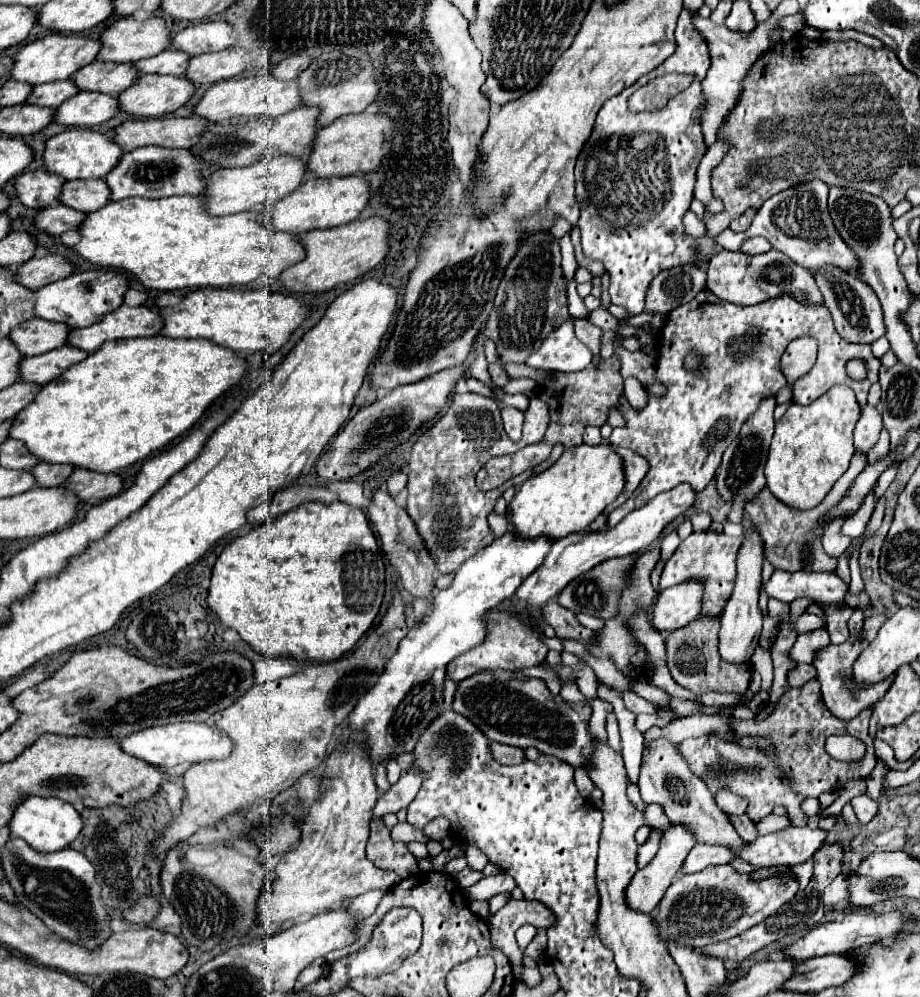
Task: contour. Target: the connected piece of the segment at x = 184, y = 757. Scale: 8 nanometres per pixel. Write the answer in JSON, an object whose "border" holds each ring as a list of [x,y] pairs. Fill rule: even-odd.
{"border":[[[177,722],[177,724],[155,726],[155,728],[131,734],[121,742],[121,746],[123,750],[127,750],[129,754],[135,754],[137,758],[165,768],[165,766],[177,766],[177,764],[197,764],[197,762],[227,758],[233,750],[233,740],[217,726],[211,726],[205,722]]]}

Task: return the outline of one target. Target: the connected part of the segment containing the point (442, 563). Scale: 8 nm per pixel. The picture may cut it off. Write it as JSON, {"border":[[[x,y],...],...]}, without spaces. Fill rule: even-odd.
{"border":[[[467,392],[453,394],[447,412],[439,416],[431,428],[425,428],[417,434],[409,458],[407,512],[417,522],[417,530],[421,530],[425,546],[429,546],[429,550],[433,550],[433,554],[437,556],[437,570],[441,574],[455,572],[467,558],[471,558],[489,542],[493,542],[487,516],[493,512],[497,498],[507,490],[507,486],[519,486],[527,478],[549,468],[561,456],[563,446],[555,444],[551,456],[543,464],[523,472],[519,478],[509,480],[509,484],[499,486],[497,492],[477,490],[475,474],[483,468],[487,460],[503,454],[513,454],[525,448],[527,444],[539,442],[545,434],[547,424],[549,424],[547,404],[541,402],[541,398],[537,396],[531,398],[529,408],[525,410],[523,436],[519,442],[513,442],[503,430],[497,402],[493,398]]]}

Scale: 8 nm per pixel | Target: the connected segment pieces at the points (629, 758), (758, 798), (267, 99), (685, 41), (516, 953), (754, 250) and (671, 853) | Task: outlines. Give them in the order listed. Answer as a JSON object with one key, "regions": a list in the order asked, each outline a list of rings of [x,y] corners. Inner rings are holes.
{"regions":[[[[599,688],[597,694],[599,694],[599,698],[609,700],[615,708],[615,716],[619,720],[619,730],[621,730],[621,742],[623,742],[625,770],[627,770],[627,776],[633,782],[637,782],[639,768],[641,768],[641,756],[643,756],[643,734],[637,732],[637,728],[635,728],[635,714],[631,714],[623,706],[617,692],[607,690],[607,688]]],[[[809,680],[807,684],[803,684],[801,688],[789,688],[775,704],[773,704],[773,712],[763,718],[763,720],[757,720],[757,718],[751,718],[751,720],[745,720],[749,722],[749,730],[743,734],[743,736],[761,736],[761,738],[769,738],[771,744],[773,744],[773,756],[761,748],[755,748],[755,746],[739,746],[735,740],[725,740],[721,736],[701,736],[701,738],[687,738],[683,742],[677,744],[677,750],[679,754],[683,756],[683,760],[687,762],[689,770],[703,778],[703,782],[707,784],[709,792],[711,794],[717,794],[719,790],[729,790],[733,794],[739,794],[741,798],[745,798],[749,802],[747,806],[747,816],[751,820],[759,820],[767,814],[773,812],[775,806],[785,806],[789,812],[789,826],[805,826],[807,820],[801,820],[801,816],[805,818],[805,814],[801,812],[801,802],[805,798],[811,798],[811,796],[821,796],[823,792],[829,792],[829,790],[839,790],[845,782],[849,780],[865,780],[875,764],[877,764],[877,758],[875,758],[875,752],[873,752],[873,740],[871,736],[867,734],[867,726],[869,726],[869,718],[871,718],[871,706],[861,710],[855,718],[851,720],[841,720],[837,716],[833,716],[825,702],[823,702],[823,696],[819,692],[819,684],[815,680]],[[833,734],[849,734],[849,736],[855,736],[859,740],[863,740],[867,744],[867,752],[861,760],[857,762],[839,762],[835,758],[831,758],[825,750],[825,741],[829,736]]],[[[273,76],[261,78],[239,78],[239,80],[223,80],[213,84],[201,100],[193,108],[193,116],[205,118],[209,122],[223,122],[235,116],[281,116],[301,104],[299,88],[293,82],[281,82]]],[[[683,8],[679,16],[675,54],[601,106],[595,128],[575,166],[583,254],[603,262],[611,280],[611,302],[627,308],[631,316],[643,312],[647,286],[661,270],[689,264],[695,256],[695,238],[685,234],[681,218],[689,210],[695,168],[705,154],[699,128],[699,112],[703,106],[699,82],[710,67],[711,59],[706,42],[693,26],[692,15]],[[669,72],[695,74],[697,82],[677,94],[661,112],[631,114],[627,110],[627,98],[641,86]]],[[[509,900],[491,920],[491,946],[501,950],[509,958],[512,972],[517,980],[522,980],[523,951],[515,941],[515,930],[523,924],[533,924],[535,928],[551,928],[555,922],[551,910],[545,910],[541,902],[529,900]]],[[[749,238],[743,242],[741,250],[745,254],[761,254],[761,252],[767,252],[771,250],[771,244],[765,240],[765,238]]],[[[673,824],[671,830],[667,830],[661,838],[661,848],[659,852],[655,854],[655,858],[649,862],[649,866],[645,866],[643,870],[639,870],[631,884],[627,886],[625,890],[625,902],[631,910],[637,910],[637,912],[643,912],[643,914],[651,914],[657,906],[657,902],[661,900],[661,894],[665,894],[665,890],[669,888],[669,884],[675,880],[683,860],[685,860],[685,854],[689,854],[689,850],[695,846],[695,838],[679,824]]]]}

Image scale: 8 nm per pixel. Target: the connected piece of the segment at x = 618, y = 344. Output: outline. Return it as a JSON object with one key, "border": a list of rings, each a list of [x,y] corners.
{"border":[[[615,334],[613,346],[615,346],[615,356],[621,360],[621,374],[623,374],[623,378],[635,376],[641,384],[649,380],[649,392],[661,394],[661,386],[653,388],[653,366],[655,366],[655,360],[649,354],[629,352],[627,348],[623,348],[621,334]]]}

